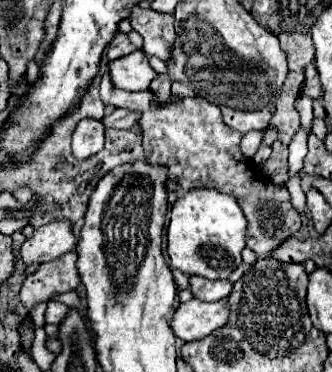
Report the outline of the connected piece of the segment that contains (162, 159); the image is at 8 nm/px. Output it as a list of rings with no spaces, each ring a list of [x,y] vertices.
[[[107,74],[101,78],[101,100],[115,108],[127,108],[141,112],[139,130],[143,134],[145,158],[151,166],[167,166],[169,180],[167,188],[191,190],[191,188],[215,188],[223,194],[231,194],[247,218],[247,246],[259,256],[267,258],[285,238],[293,236],[301,228],[299,212],[291,206],[291,198],[285,186],[273,182],[255,180],[255,170],[241,154],[239,142],[241,134],[231,130],[223,118],[221,110],[215,104],[209,104],[205,98],[181,98],[169,100],[161,106],[153,104],[153,92],[147,88],[143,92],[123,92],[115,88]]]

